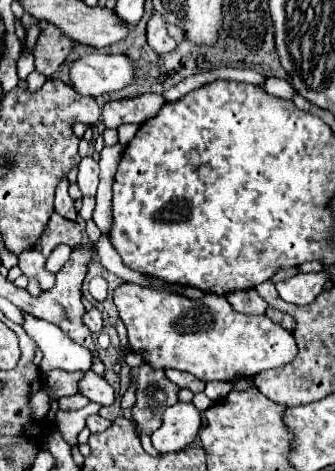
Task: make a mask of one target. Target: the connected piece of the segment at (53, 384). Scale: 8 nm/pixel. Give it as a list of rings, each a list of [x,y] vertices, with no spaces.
[[[50,370],[44,374],[44,384],[46,390],[52,398],[62,398],[62,396],[72,396],[78,392],[78,380],[80,372],[66,372],[66,370]]]

